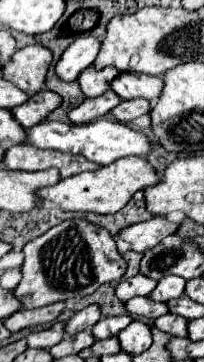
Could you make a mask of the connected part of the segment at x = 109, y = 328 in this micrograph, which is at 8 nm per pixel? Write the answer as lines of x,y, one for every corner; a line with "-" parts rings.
110,316
110,318
100,318
94,328
92,328
92,336
94,340
104,340
104,338
112,338
116,336
120,330
124,330
130,324
130,316

